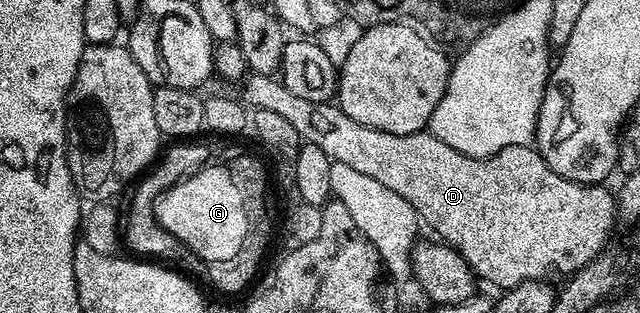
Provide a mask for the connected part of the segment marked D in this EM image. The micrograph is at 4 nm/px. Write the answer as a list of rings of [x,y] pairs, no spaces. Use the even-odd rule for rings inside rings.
[[[246,74],[240,87],[241,99],[245,103],[250,103],[250,108],[258,111],[271,109],[271,113],[280,113],[299,132],[299,137],[302,141],[311,145],[319,145],[319,149],[323,149],[323,153],[327,153],[327,157],[332,159],[334,163],[348,165],[350,169],[355,169],[358,173],[363,173],[366,177],[379,181],[379,185],[384,185],[386,189],[391,189],[391,193],[399,193],[399,197],[403,197],[403,201],[407,201],[415,209],[418,220],[424,226],[426,223],[437,234],[434,236],[440,242],[452,247],[453,250],[465,258],[467,265],[473,270],[474,276],[478,280],[486,279],[487,282],[501,287],[500,289],[518,287],[529,279],[545,281],[550,278],[548,275],[557,275],[560,271],[563,273],[562,276],[568,277],[572,275],[573,272],[578,271],[581,267],[586,267],[602,251],[606,250],[608,243],[605,242],[608,241],[609,234],[613,231],[613,226],[619,223],[617,200],[614,192],[608,191],[608,186],[576,183],[567,177],[559,177],[559,173],[555,173],[555,169],[551,169],[551,165],[547,165],[547,161],[541,156],[541,152],[532,146],[508,147],[499,153],[487,156],[485,159],[476,159],[470,155],[459,153],[459,149],[451,149],[451,145],[443,145],[443,141],[439,141],[439,137],[435,137],[428,130],[407,133],[406,135],[396,135],[395,133],[383,133],[379,129],[371,129],[367,125],[359,125],[359,121],[355,121],[355,117],[347,117],[347,113],[343,113],[343,109],[336,102],[320,103],[319,101],[307,101],[307,97],[299,97],[297,94],[291,93],[291,89],[287,89],[287,85],[282,83],[280,78],[272,75]]]

